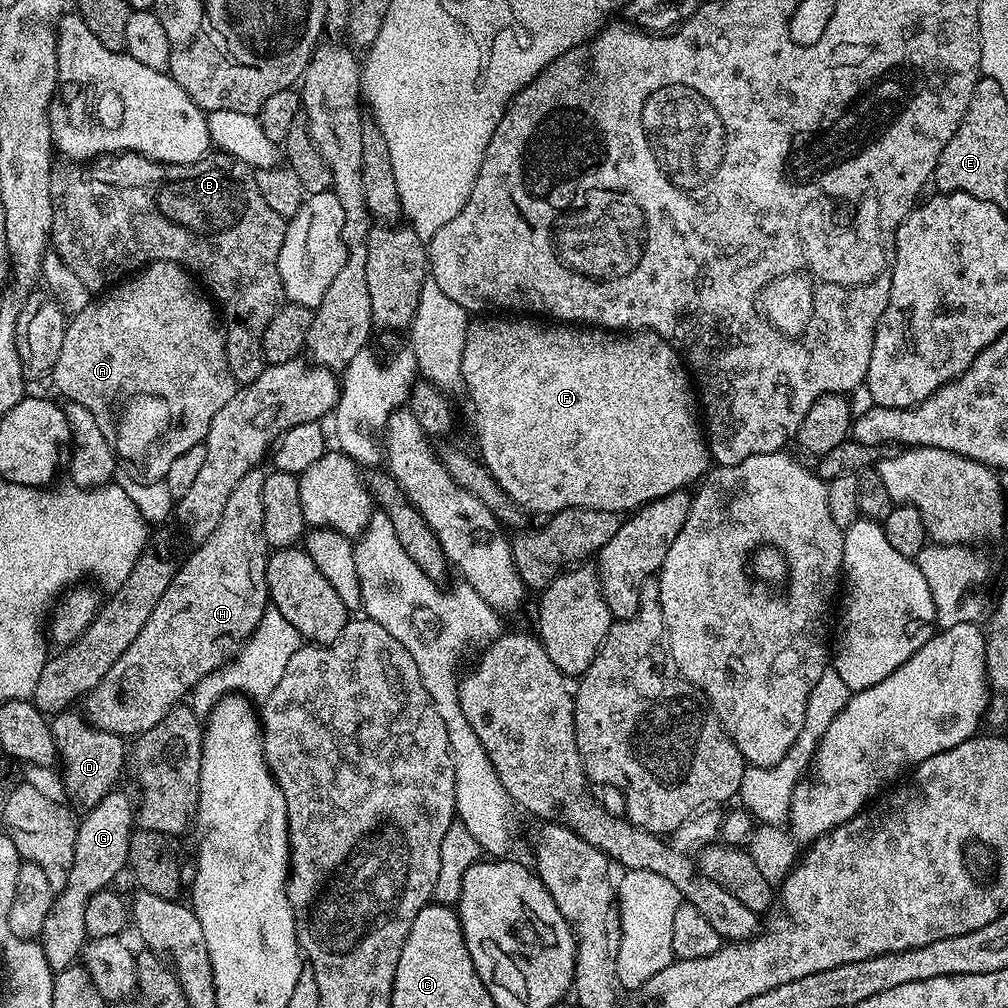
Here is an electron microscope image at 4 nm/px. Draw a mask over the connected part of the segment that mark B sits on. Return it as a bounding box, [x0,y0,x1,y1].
[59,152,285,386]

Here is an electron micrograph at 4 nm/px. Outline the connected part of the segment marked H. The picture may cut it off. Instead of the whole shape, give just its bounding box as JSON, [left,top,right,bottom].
[82,466,270,738]

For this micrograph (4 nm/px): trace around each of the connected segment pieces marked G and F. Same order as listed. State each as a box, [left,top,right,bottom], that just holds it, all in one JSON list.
[[38,790,134,973],[460,318,710,514]]

